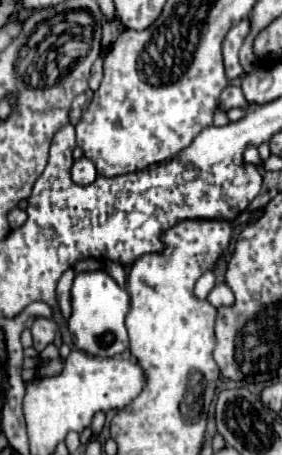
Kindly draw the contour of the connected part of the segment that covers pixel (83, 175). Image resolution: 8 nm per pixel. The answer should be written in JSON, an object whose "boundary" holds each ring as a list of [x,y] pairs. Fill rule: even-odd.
{"boundary":[[[81,158],[73,164],[73,170],[71,170],[71,178],[81,184],[81,186],[89,186],[95,182],[97,178],[97,170],[95,170],[95,164],[89,160],[89,158]]]}

